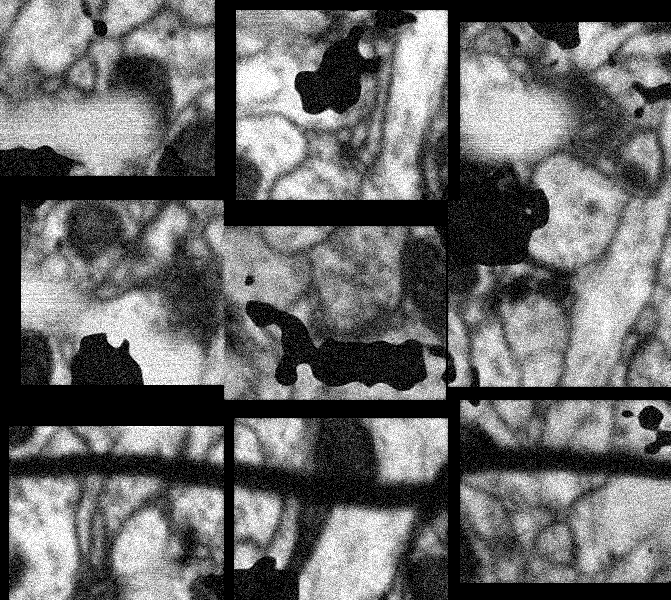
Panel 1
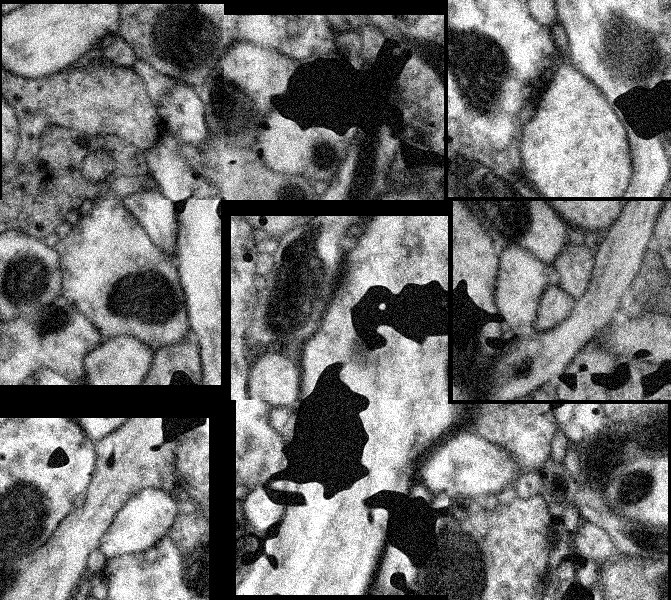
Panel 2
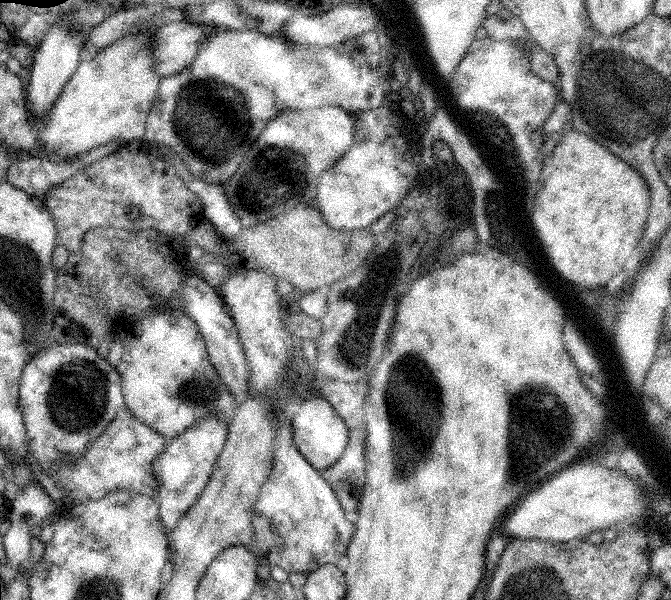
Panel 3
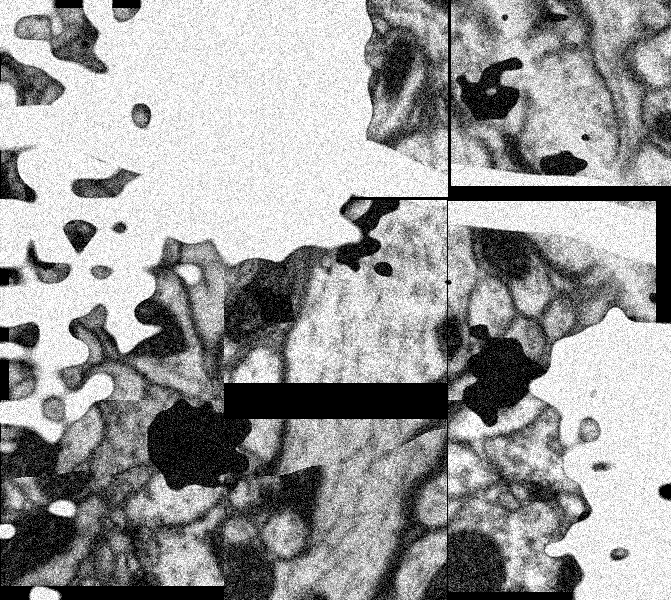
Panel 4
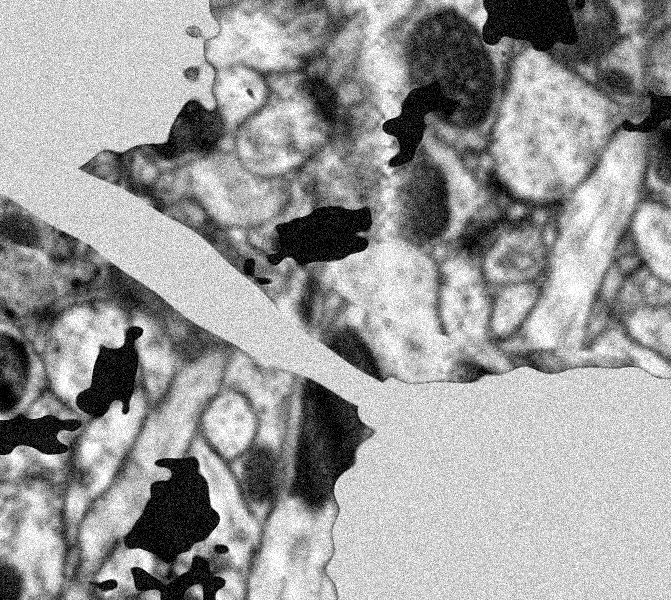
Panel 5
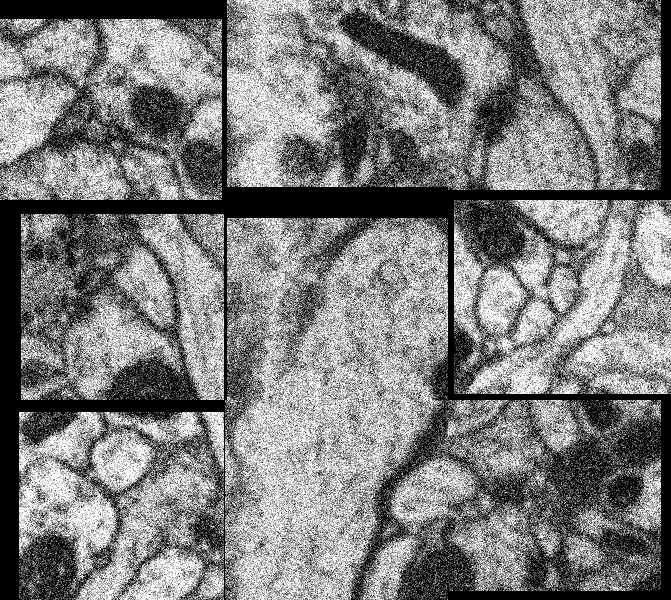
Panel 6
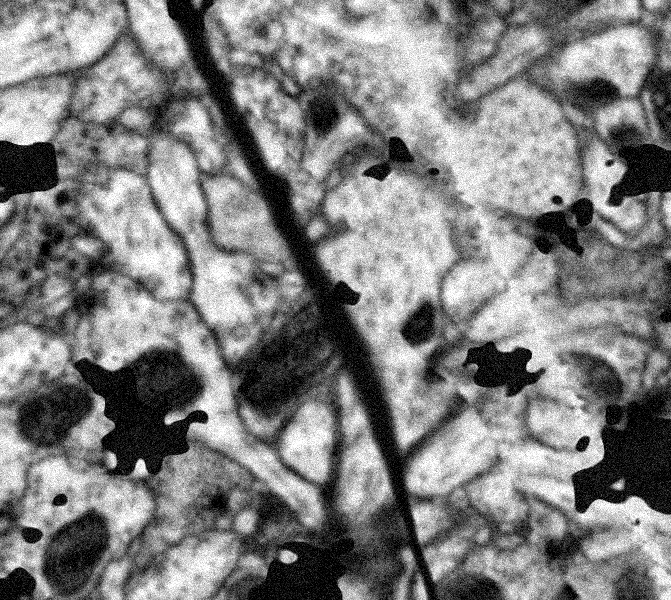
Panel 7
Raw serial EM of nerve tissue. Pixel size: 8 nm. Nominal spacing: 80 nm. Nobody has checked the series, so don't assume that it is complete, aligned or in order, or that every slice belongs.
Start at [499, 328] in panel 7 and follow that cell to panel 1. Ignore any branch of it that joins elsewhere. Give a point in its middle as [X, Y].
[540, 373]

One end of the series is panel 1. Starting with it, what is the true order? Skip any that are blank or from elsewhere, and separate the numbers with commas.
1, 5, 3, 2, 6, 4, 7

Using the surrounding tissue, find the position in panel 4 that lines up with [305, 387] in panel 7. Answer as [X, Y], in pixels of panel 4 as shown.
[259, 338]

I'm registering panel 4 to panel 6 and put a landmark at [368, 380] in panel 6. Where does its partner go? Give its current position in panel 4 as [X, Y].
[372, 335]

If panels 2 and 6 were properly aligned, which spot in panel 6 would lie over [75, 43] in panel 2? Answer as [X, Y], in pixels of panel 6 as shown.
[44, 123]

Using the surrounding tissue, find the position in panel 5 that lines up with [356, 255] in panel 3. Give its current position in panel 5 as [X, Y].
[270, 198]

